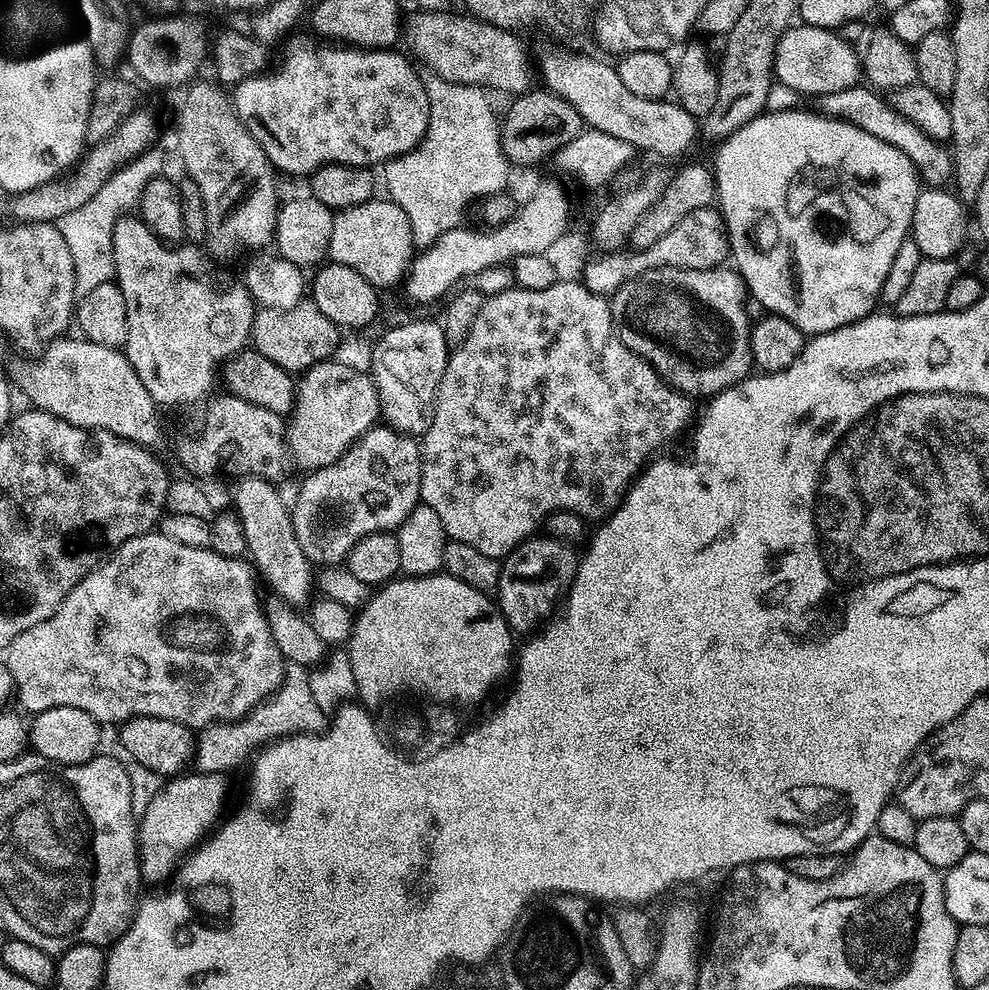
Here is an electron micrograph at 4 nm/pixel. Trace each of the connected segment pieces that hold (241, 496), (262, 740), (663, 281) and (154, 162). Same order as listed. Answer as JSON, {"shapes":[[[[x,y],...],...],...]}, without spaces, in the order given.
{"shapes":[[[[258,476],[241,479],[236,488],[234,511],[242,522],[246,534],[247,555],[258,573],[277,592],[283,603],[291,606],[307,605],[313,599],[314,565],[302,554],[302,546],[293,532],[292,513],[289,505],[284,505],[277,485],[271,480],[261,480]]],[[[288,664],[284,669],[284,680],[280,687],[248,715],[241,720],[209,724],[203,729],[199,733],[198,747],[194,753],[195,759],[200,759],[199,771],[228,774],[231,768],[236,768],[239,764],[247,765],[257,755],[258,750],[275,744],[285,736],[323,733],[326,716],[314,699],[309,673],[309,669],[302,666]]],[[[662,266],[654,270],[646,270],[641,276],[627,280],[622,287],[617,288],[615,292],[611,293],[612,320],[616,324],[616,332],[622,338],[622,342],[626,342],[626,346],[630,346],[630,350],[634,350],[634,354],[638,354],[646,362],[650,362],[650,366],[654,366],[656,373],[658,373],[670,387],[677,388],[679,392],[683,392],[685,396],[691,396],[693,398],[705,396],[705,398],[711,398],[717,396],[720,392],[724,392],[728,388],[734,387],[736,384],[742,383],[748,379],[750,373],[753,371],[753,322],[748,320],[746,314],[746,304],[749,295],[748,289],[744,287],[744,279],[740,277],[735,267],[721,266],[711,268],[710,270],[686,270],[678,266]]],[[[153,146],[132,160],[123,170],[116,173],[112,179],[86,202],[86,206],[78,206],[78,210],[70,210],[59,220],[58,227],[62,238],[66,238],[66,246],[70,246],[70,254],[74,258],[76,271],[76,294],[84,297],[96,286],[111,281],[116,275],[114,250],[112,249],[112,231],[121,215],[129,211],[128,208],[139,201],[146,182],[161,175],[164,169],[164,152],[160,146]]]]}

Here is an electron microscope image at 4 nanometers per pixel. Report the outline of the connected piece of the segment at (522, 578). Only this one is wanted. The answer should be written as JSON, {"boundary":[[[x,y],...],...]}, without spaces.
{"boundary":[[[536,534],[503,557],[494,596],[498,610],[513,633],[535,633],[557,611],[556,603],[565,599],[576,577],[578,552],[572,548],[575,547],[571,543],[557,540],[555,536]]]}

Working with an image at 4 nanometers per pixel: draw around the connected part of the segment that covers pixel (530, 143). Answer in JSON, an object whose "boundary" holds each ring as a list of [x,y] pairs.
{"boundary":[[[527,90],[521,92],[511,102],[508,113],[503,113],[502,123],[500,124],[500,145],[504,151],[504,156],[509,165],[516,164],[536,164],[539,160],[555,157],[556,152],[566,142],[578,138],[581,132],[585,131],[584,120],[558,94],[547,90]]]}

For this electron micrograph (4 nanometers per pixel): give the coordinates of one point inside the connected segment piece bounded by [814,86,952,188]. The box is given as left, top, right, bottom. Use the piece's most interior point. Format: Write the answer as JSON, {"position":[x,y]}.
{"position":[862,107]}

